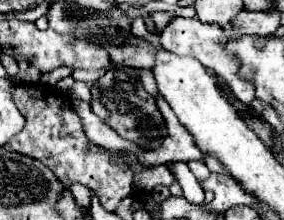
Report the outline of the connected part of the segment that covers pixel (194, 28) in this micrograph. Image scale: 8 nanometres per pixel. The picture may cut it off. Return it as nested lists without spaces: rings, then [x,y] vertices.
[[[173,17],[167,27],[161,31],[161,47],[165,47],[167,51],[175,53],[175,55],[189,55],[189,57],[195,57],[197,61],[201,61],[207,69],[215,71],[221,79],[229,79],[231,73],[235,73],[237,69],[237,63],[231,55],[225,53],[225,39],[227,35],[221,31],[221,27],[217,25],[207,25],[207,23],[201,23],[199,19],[185,19],[185,17]]]

